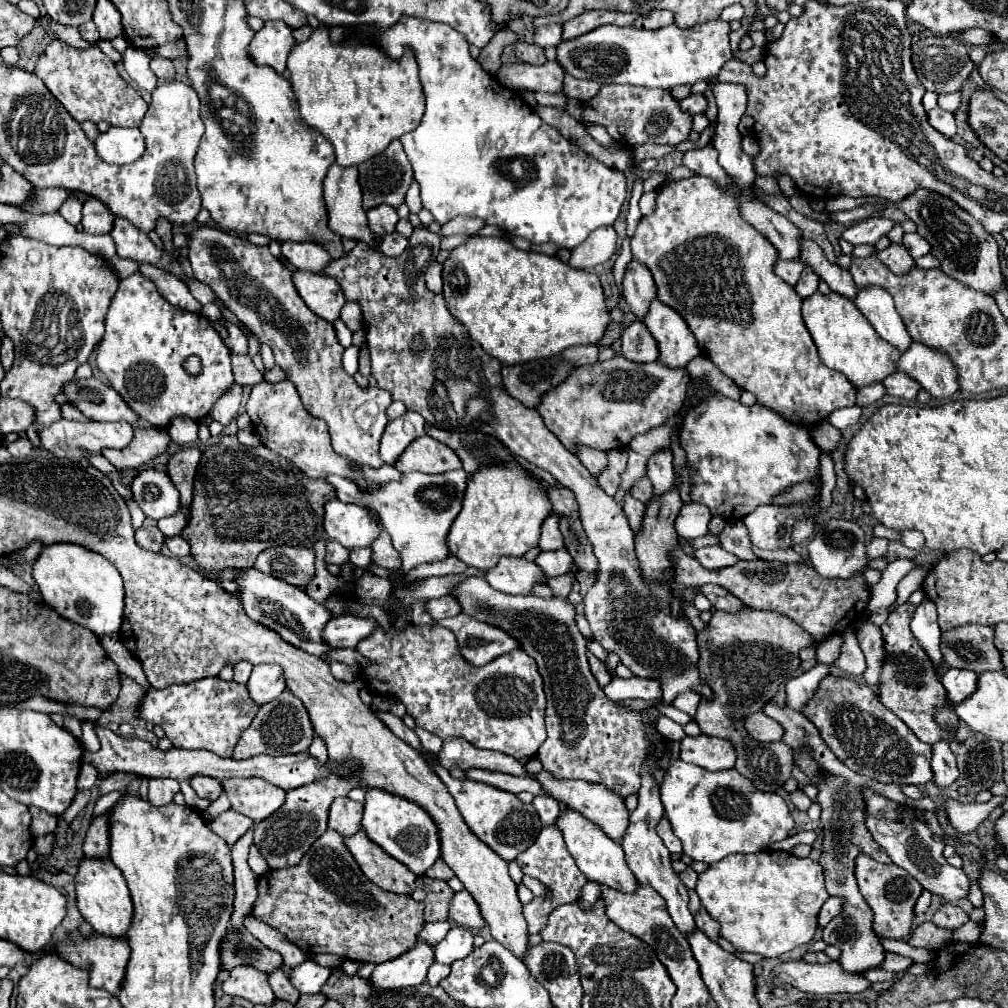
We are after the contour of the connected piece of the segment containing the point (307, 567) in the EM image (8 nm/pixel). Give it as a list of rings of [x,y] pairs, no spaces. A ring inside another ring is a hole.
[[[278,546],[260,552],[254,564],[264,574],[304,588],[314,578],[314,550]]]

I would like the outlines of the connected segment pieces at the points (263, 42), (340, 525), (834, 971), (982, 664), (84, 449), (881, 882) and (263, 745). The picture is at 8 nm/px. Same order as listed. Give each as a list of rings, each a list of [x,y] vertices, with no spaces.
[[[266,22],[260,32],[256,32],[248,52],[256,64],[268,64],[278,74],[284,74],[290,50],[296,46],[292,28],[286,22]]]
[[[336,498],[330,500],[324,510],[324,530],[328,538],[340,542],[344,548],[366,548],[380,536],[378,522],[362,506],[342,504]]]
[[[794,960],[774,968],[774,974],[814,998],[832,994],[860,994],[872,986],[868,978],[856,972],[846,972],[838,962],[806,964],[804,960]]]
[[[966,624],[966,626],[956,626],[948,632],[942,632],[940,652],[942,652],[944,664],[948,668],[974,670],[978,674],[982,674],[984,670],[1002,670],[1002,658],[994,646],[994,628],[988,628],[988,626]]]
[[[60,420],[52,422],[50,426],[40,426],[38,436],[42,446],[56,454],[56,458],[64,458],[64,462],[72,464],[90,464],[90,454],[102,454],[104,448],[126,448],[132,442],[134,428],[128,422],[74,422],[74,420]]]
[[[858,854],[856,858],[856,880],[860,894],[874,914],[874,930],[892,940],[906,938],[910,934],[914,904],[922,892],[922,886],[906,870],[892,864],[880,864],[866,854]]]
[[[284,690],[278,698],[272,702],[264,704],[248,730],[242,732],[232,758],[234,760],[246,760],[258,754],[268,754],[268,756],[282,756],[282,754],[298,754],[298,752],[308,752],[312,744],[312,724],[306,714],[306,708],[300,698],[296,698],[290,690]]]

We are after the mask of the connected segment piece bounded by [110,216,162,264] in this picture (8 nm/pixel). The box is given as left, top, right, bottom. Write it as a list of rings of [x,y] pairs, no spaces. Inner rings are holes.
[[[116,216],[110,236],[116,242],[120,258],[148,262],[148,264],[158,264],[162,258],[162,250],[144,232],[132,226],[132,222],[128,222],[126,218]]]

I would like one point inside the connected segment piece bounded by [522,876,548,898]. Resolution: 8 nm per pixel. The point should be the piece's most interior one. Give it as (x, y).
(536, 886)

